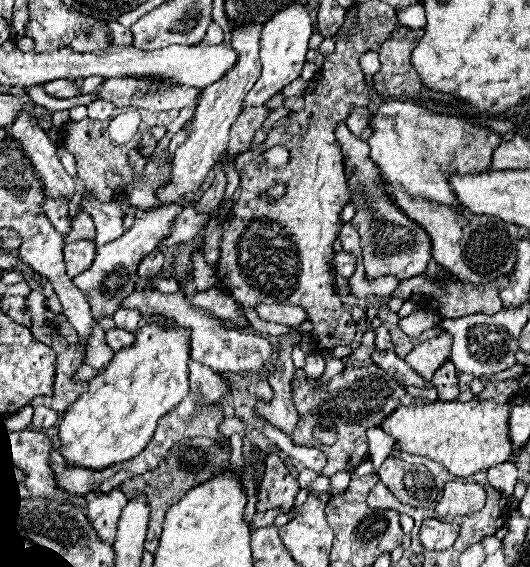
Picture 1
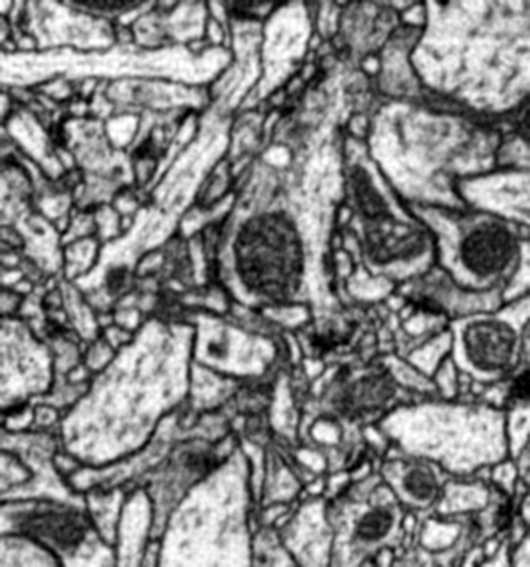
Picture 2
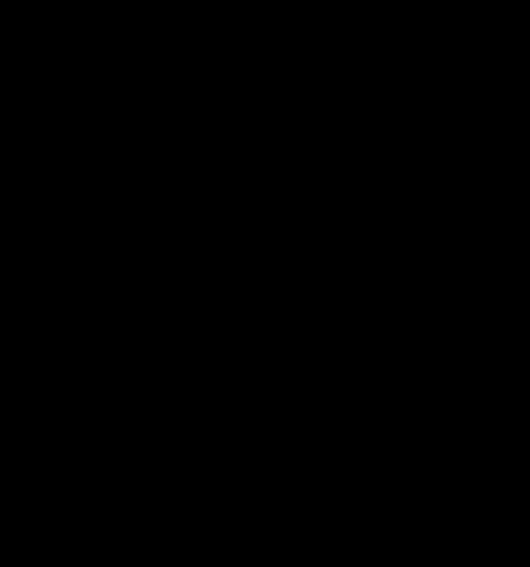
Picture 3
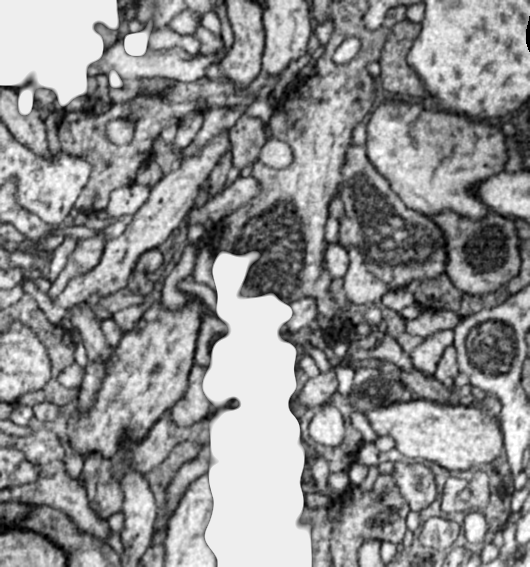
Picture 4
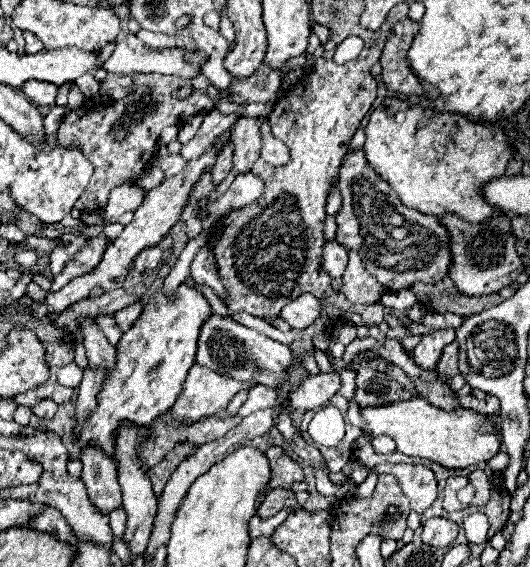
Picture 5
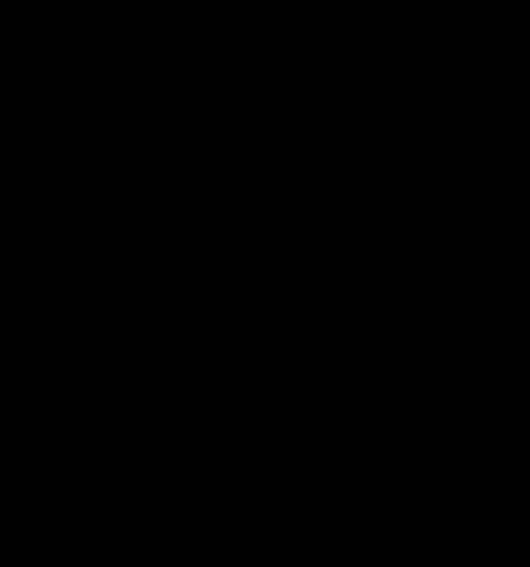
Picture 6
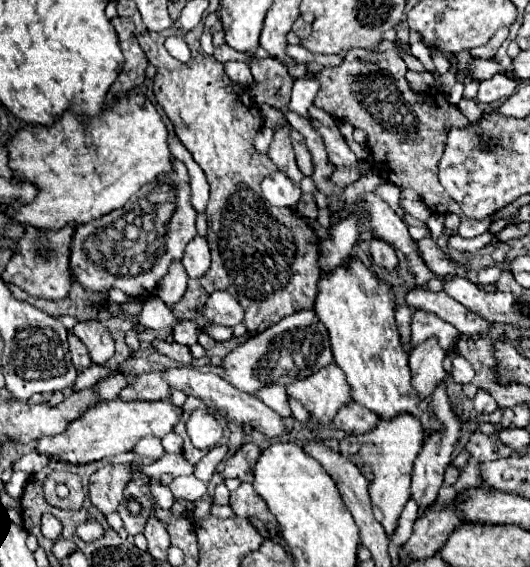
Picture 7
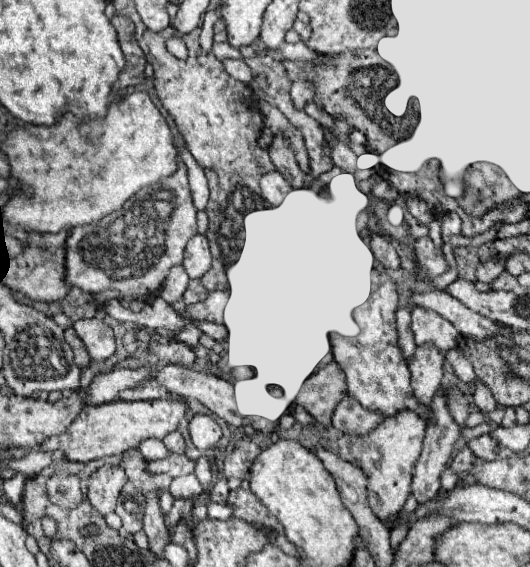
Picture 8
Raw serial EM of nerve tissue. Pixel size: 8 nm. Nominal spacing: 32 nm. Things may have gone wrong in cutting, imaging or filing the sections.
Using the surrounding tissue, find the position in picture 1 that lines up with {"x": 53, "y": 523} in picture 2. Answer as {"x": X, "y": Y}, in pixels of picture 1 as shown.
{"x": 53, "y": 523}

